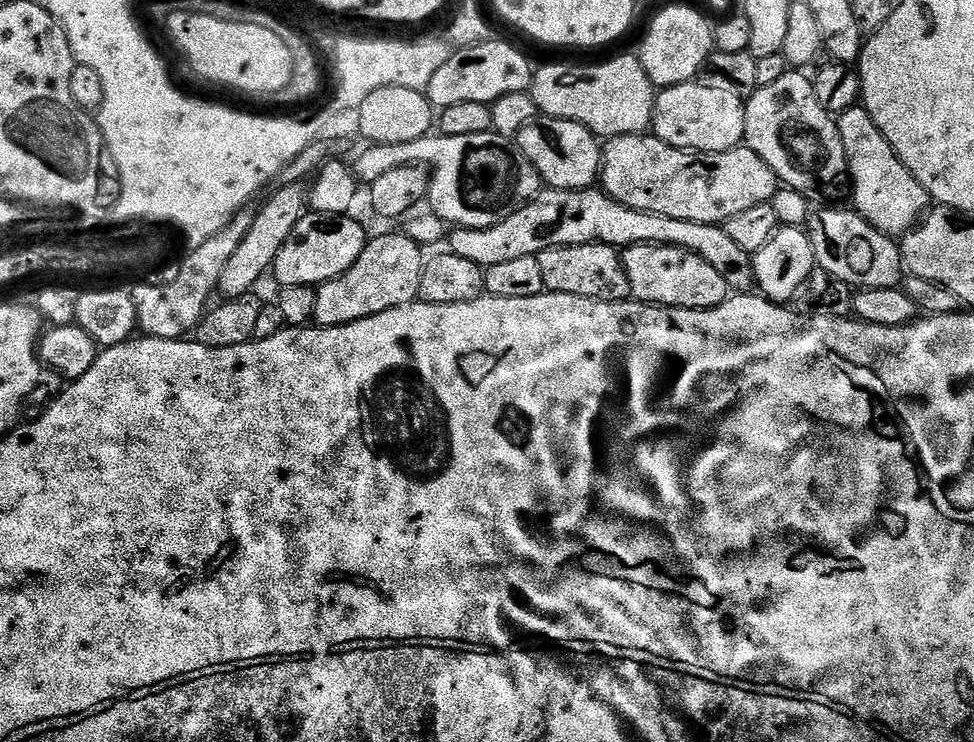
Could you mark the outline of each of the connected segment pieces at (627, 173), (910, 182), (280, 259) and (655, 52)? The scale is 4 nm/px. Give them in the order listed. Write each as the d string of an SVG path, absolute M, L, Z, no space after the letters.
M651 134L614 136L603 145L604 167L600 169L599 183L610 198L622 202L622 206L639 212L662 214L666 218L682 218L686 222L727 225L734 214L754 210L754 206L769 203L778 191L774 170L754 154L747 146L731 148L725 152L686 152L675 148Z
M857 106L839 113L836 120L838 134L848 159L847 175L850 177L850 200L853 200L855 211L859 212L870 226L893 238L903 237L905 232L912 231L929 211L930 197L928 191L906 170L906 166L894 154L890 142L874 126L870 114L863 106Z
M348 214L342 216L304 215L298 222L298 226L294 226L294 230L290 230L290 238L286 238L286 242L282 242L282 250L278 250L272 263L270 272L273 277L276 275L277 285L280 288L319 286L346 274L346 270L350 270L350 266L354 266L354 262L358 262L358 254L362 254L365 244L370 239L369 233L364 233L363 226L358 221L351 220L352 218Z
M676 4L673 8L662 9L653 18L638 51L638 59L650 82L663 90L695 81L714 51L712 30L713 25L708 24L707 18L696 8Z

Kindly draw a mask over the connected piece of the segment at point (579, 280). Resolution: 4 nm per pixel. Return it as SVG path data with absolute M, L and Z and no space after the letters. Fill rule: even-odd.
M583 244L542 250L538 256L545 289L558 294L574 294L578 298L594 298L602 302L622 302L632 295L630 278L626 278L623 255L609 244Z

